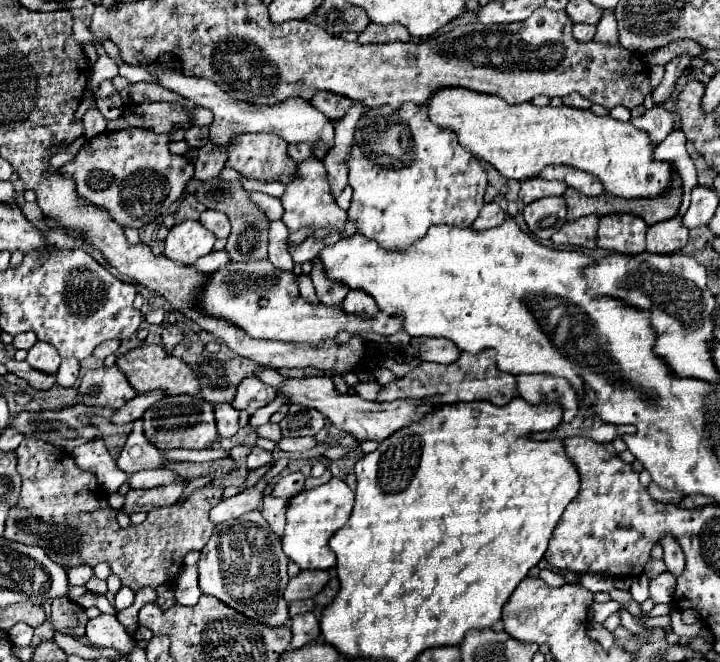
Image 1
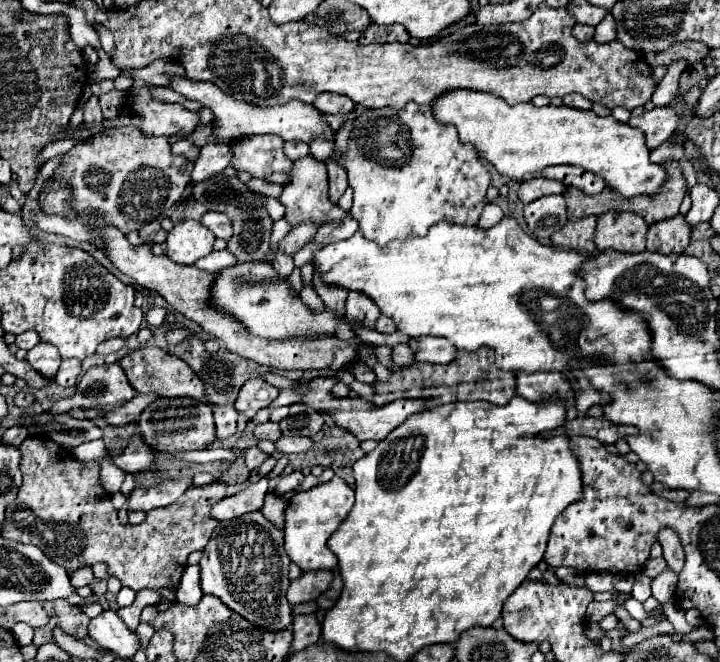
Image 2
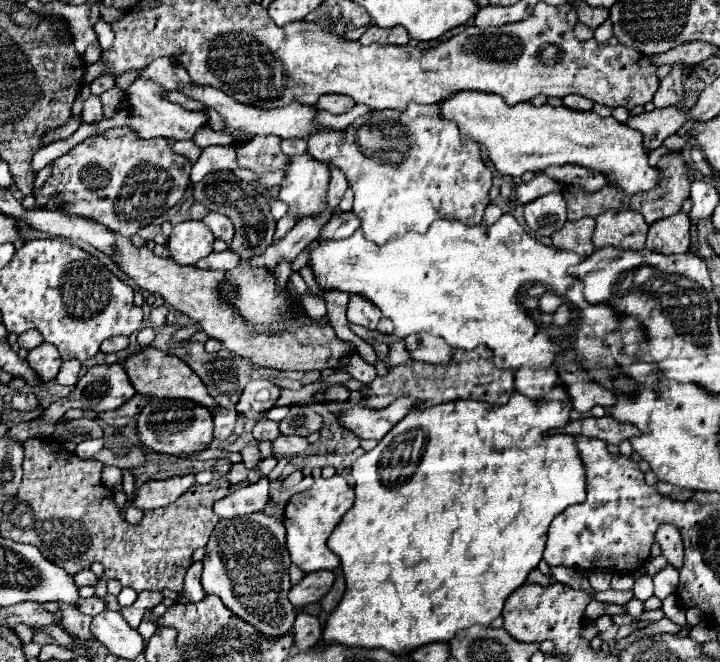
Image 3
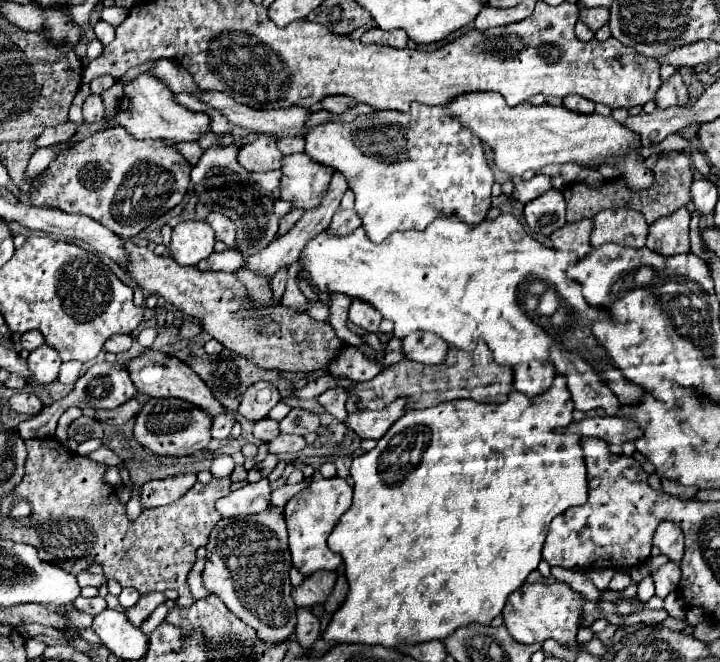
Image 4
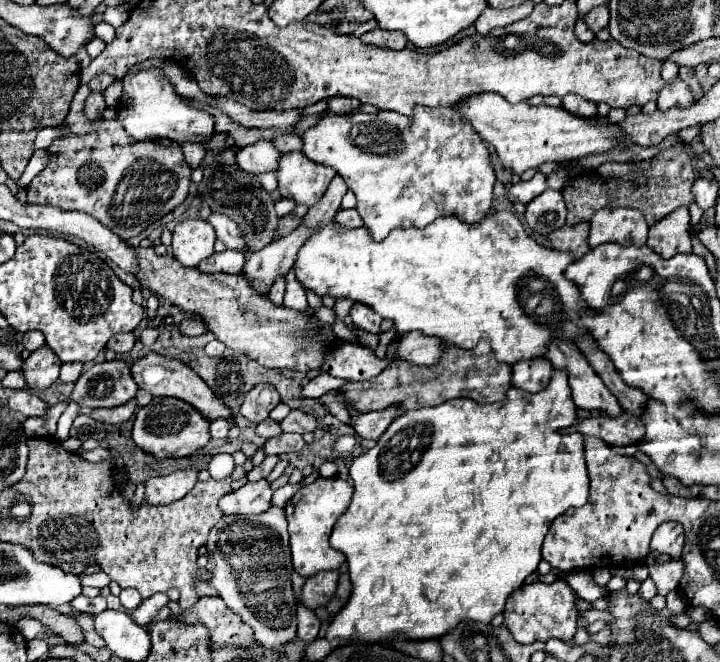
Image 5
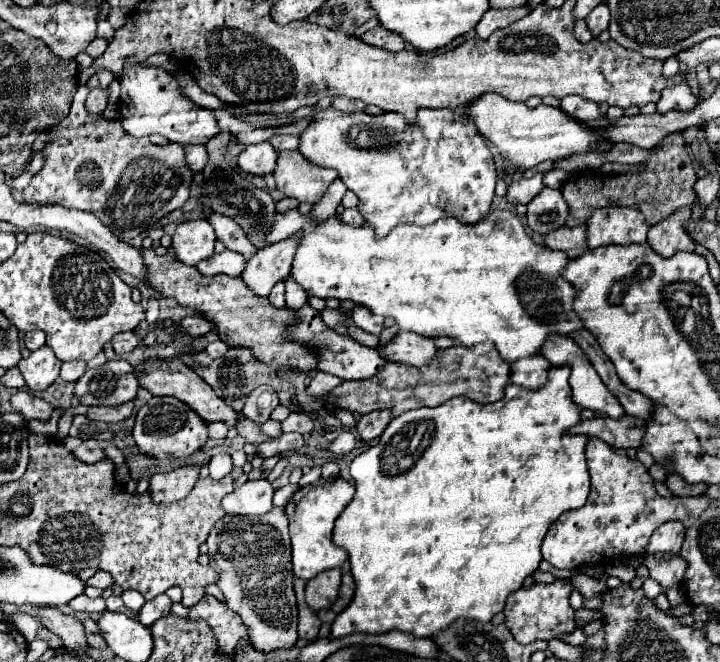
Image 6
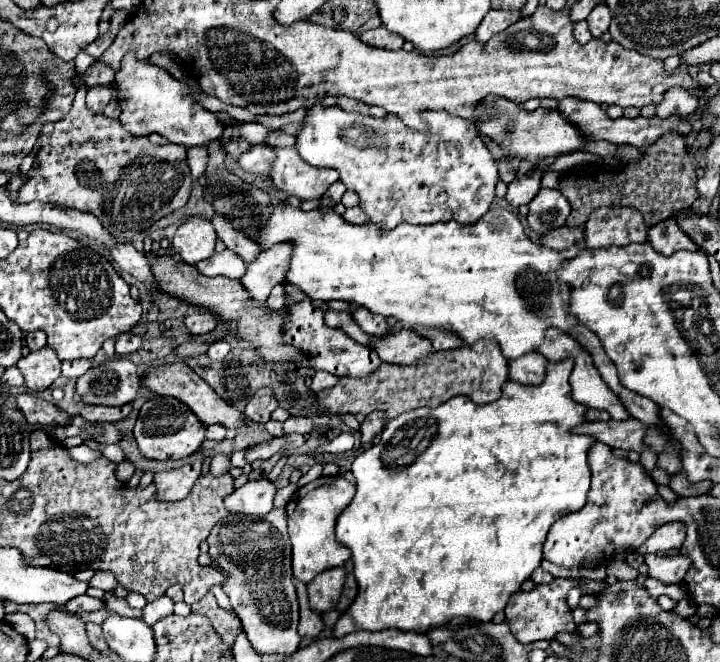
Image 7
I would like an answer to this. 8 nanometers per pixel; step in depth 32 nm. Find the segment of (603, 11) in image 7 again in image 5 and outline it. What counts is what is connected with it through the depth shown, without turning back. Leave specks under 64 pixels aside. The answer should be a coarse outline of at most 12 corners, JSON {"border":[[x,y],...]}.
{"border":[[608,6],[592,8],[582,20],[594,34],[608,26]]}

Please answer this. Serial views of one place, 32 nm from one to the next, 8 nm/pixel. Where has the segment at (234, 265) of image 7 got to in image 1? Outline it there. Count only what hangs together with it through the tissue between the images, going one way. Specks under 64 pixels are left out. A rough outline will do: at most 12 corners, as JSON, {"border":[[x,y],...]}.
{"border":[[226,250],[210,252],[198,258],[194,266],[200,272],[212,274],[228,266]]}

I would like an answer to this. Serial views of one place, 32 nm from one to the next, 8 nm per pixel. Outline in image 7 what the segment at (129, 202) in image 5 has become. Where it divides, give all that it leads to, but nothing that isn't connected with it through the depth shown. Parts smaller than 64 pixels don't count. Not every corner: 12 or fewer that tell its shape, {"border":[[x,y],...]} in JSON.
{"border":[[86,108],[40,130],[18,204],[128,242],[188,202],[186,148]]}

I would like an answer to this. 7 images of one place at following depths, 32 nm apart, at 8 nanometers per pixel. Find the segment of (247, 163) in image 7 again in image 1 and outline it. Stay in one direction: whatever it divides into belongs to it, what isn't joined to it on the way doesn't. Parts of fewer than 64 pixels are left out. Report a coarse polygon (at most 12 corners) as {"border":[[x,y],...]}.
{"border":[[272,134],[236,136],[228,164],[246,178],[272,182],[296,162]]}

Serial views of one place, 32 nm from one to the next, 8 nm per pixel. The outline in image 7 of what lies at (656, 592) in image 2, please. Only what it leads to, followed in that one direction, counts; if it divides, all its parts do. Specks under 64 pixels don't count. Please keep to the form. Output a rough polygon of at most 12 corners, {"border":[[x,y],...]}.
{"border":[[648,554],[650,576],[664,584],[682,582],[688,556]]}

